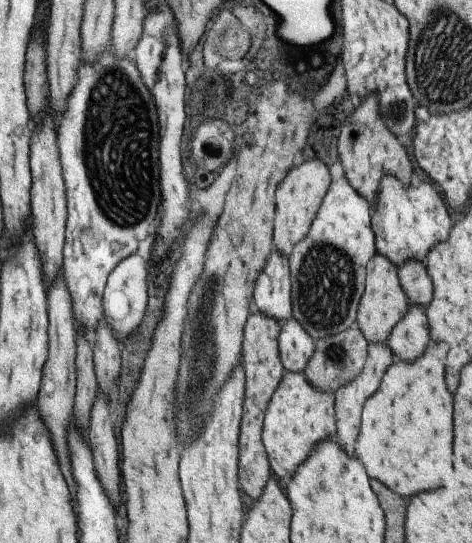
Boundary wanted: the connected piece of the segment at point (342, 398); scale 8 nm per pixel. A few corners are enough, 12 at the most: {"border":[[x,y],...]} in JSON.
{"border":[[368,344],[362,370],[334,393],[337,445],[353,455],[361,407],[395,361]]}

